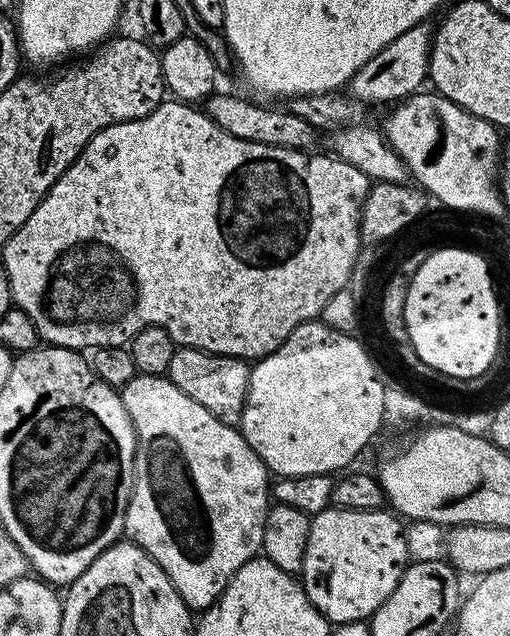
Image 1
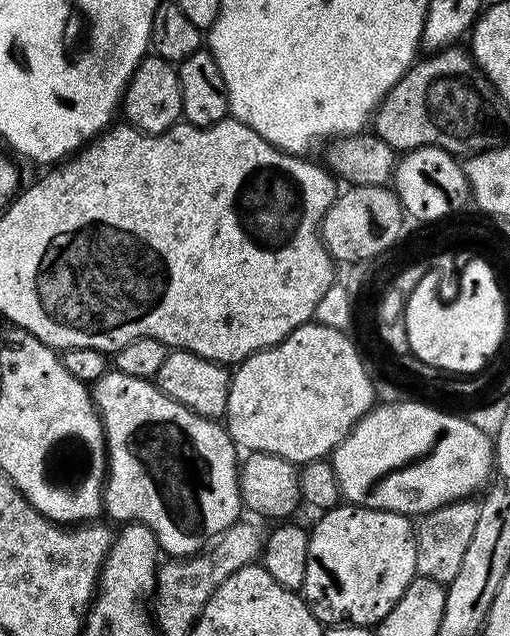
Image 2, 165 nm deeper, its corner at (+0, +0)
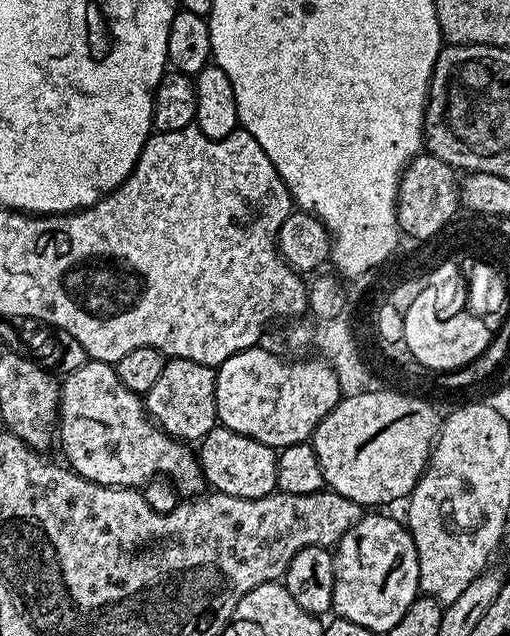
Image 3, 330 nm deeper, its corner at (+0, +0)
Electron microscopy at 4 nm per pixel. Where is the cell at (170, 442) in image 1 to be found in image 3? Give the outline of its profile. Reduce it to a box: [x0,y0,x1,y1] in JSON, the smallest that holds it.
[58,358,205,498]

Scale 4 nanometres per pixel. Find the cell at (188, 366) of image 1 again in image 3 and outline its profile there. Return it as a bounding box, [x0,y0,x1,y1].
[142,356,218,442]

